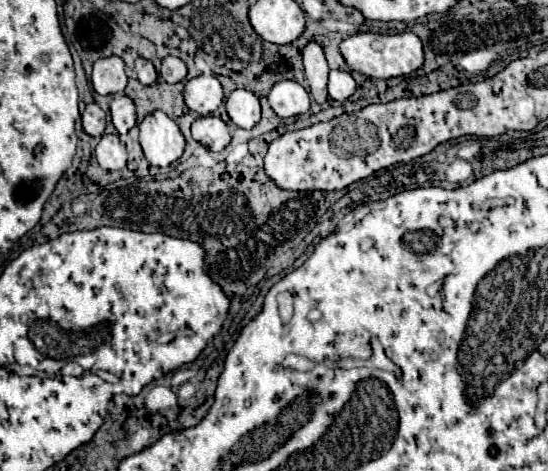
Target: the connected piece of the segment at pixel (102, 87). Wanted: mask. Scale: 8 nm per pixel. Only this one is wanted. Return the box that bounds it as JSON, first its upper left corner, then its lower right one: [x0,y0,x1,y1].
[91,57,127,95]

